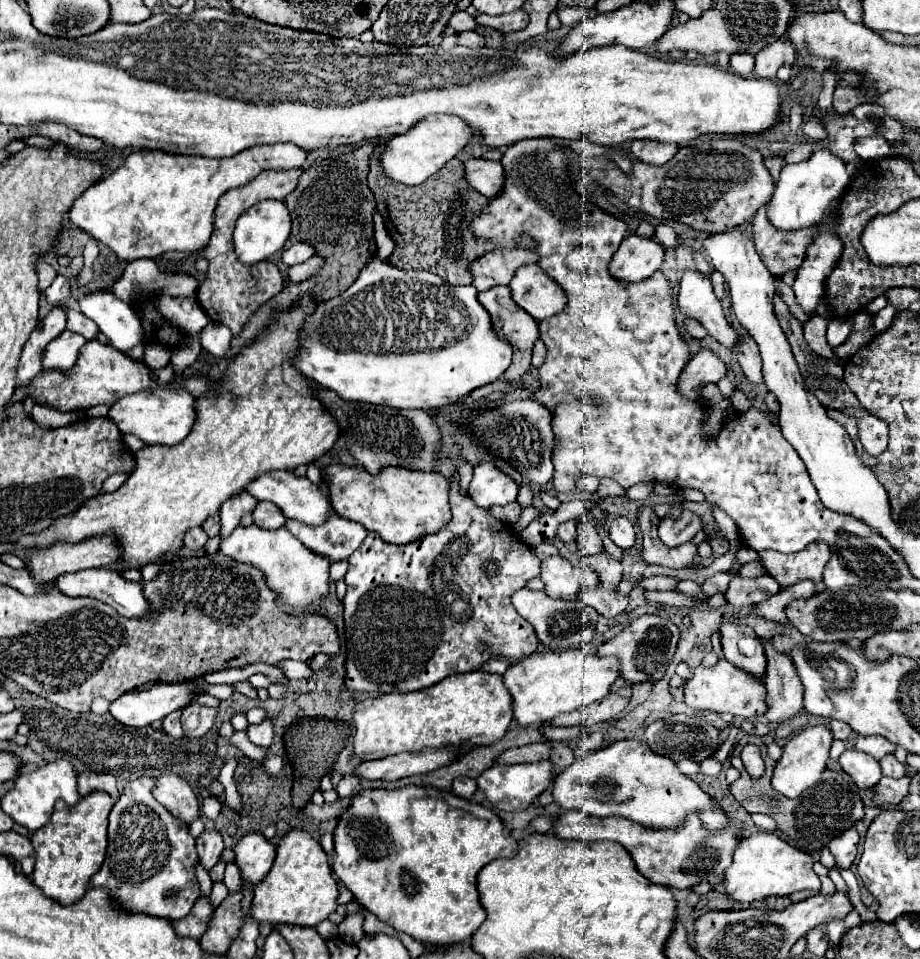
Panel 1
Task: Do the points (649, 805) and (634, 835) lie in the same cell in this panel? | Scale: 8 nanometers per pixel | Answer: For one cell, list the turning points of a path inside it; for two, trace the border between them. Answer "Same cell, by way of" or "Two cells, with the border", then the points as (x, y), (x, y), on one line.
Two cells, with the border (600, 817), (615, 816), (629, 818), (629, 821), (637, 822), (637, 825), (644, 825), (647, 829), (677, 829), (683, 825), (688, 814)

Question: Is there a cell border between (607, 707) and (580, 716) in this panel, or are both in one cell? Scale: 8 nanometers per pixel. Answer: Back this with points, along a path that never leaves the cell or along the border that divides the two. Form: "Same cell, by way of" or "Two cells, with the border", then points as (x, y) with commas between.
Same cell, by way of (592, 713)

